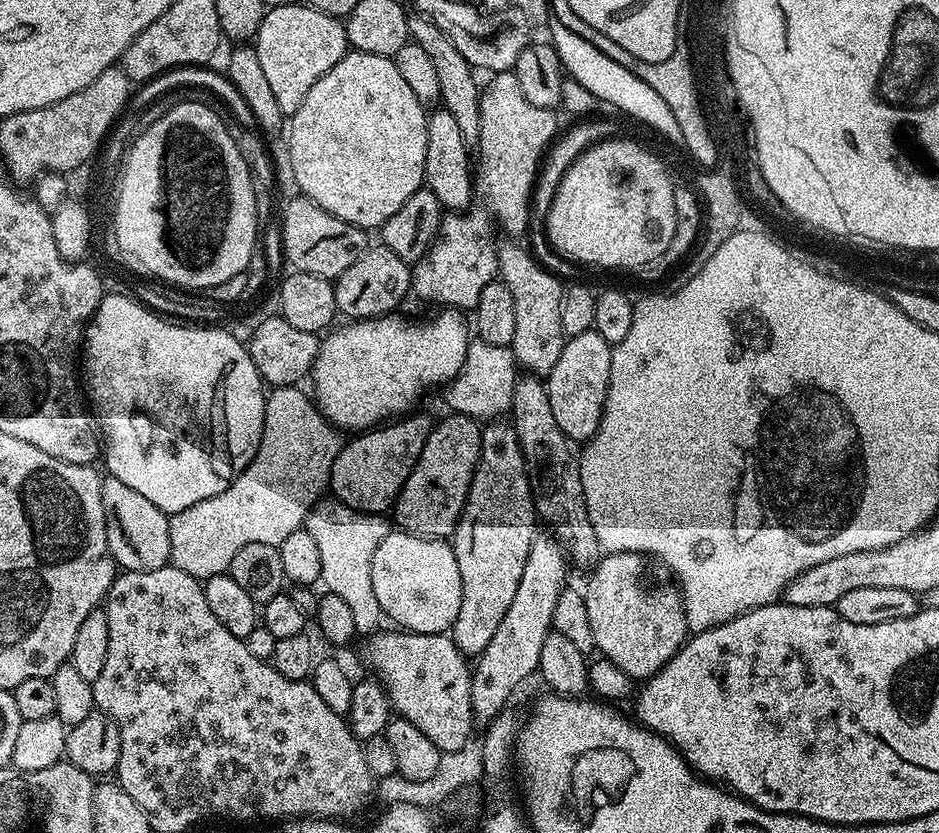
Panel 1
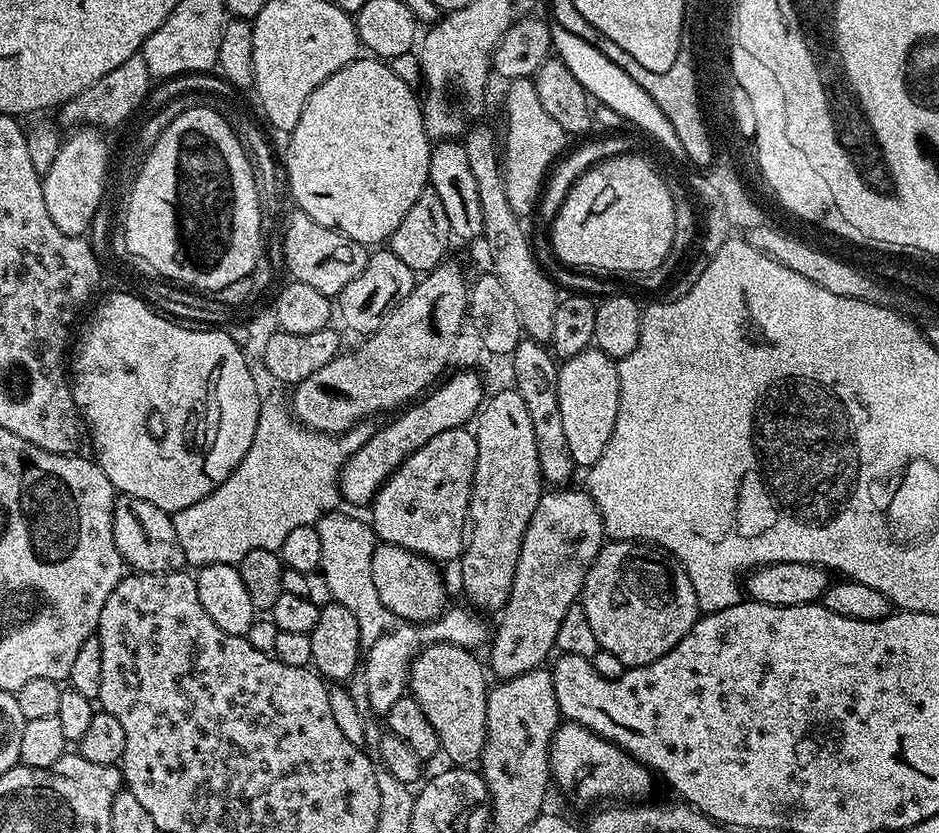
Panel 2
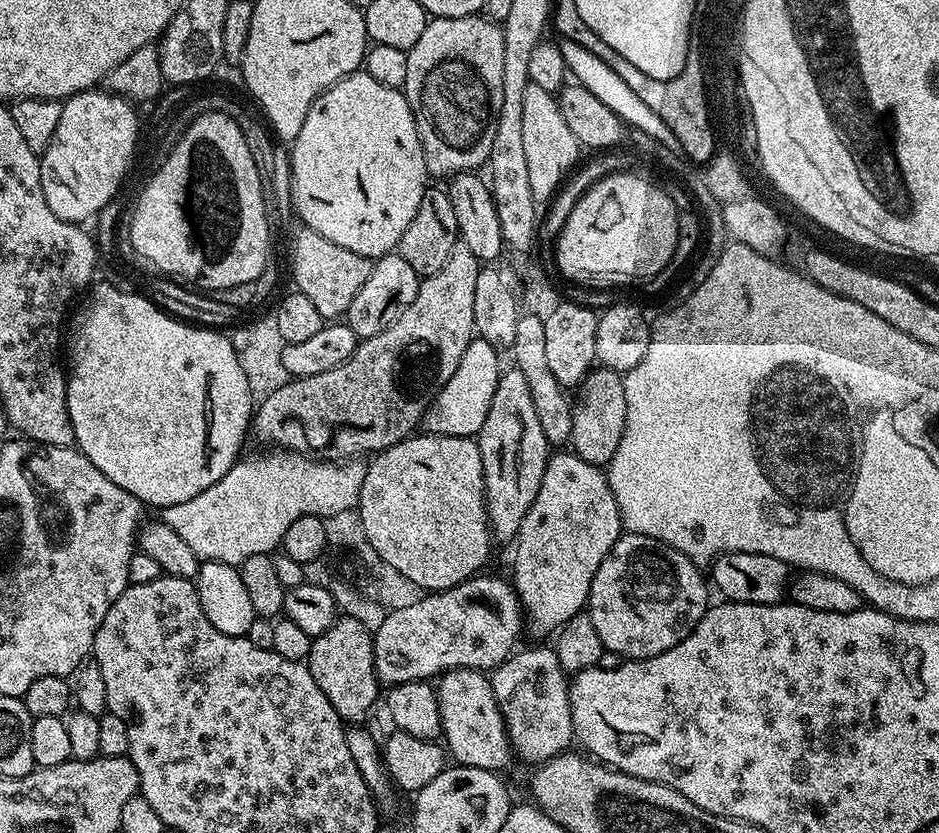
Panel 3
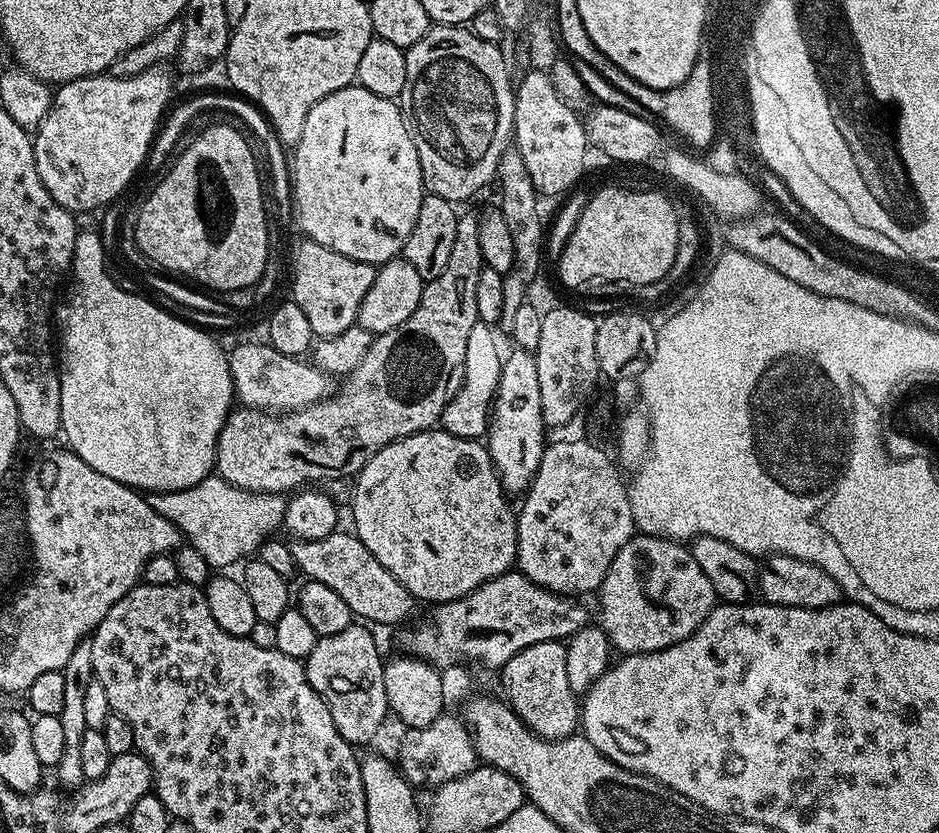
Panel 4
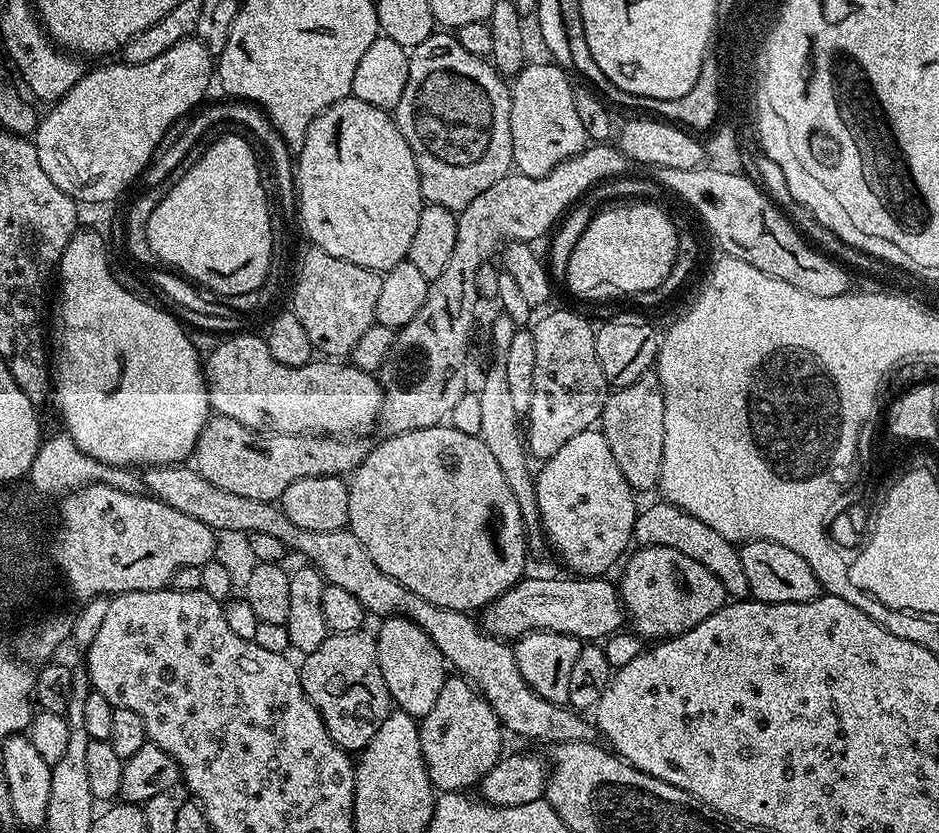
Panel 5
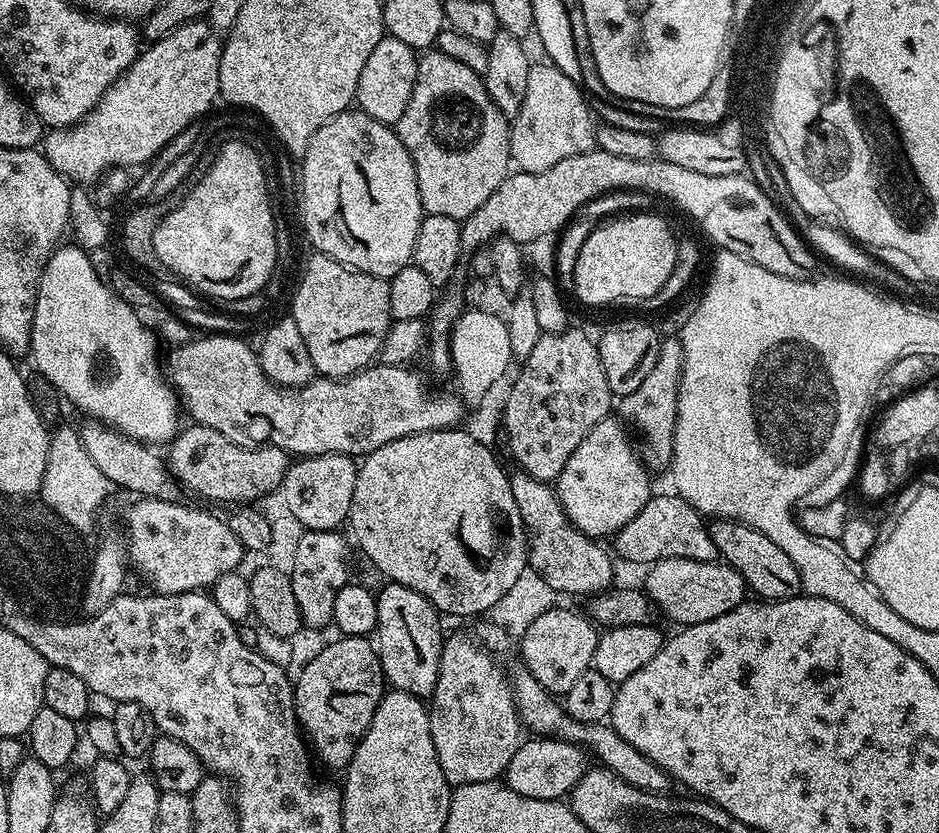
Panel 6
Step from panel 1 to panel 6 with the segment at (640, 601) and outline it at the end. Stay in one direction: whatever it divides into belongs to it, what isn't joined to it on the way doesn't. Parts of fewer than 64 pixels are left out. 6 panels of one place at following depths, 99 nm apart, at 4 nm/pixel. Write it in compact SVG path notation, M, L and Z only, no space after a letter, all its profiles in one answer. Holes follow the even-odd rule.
M690 558L658 560L647 569L646 595L657 609L660 608L676 626L710 622L738 605L745 603L746 585L742 574L723 562L698 562Z

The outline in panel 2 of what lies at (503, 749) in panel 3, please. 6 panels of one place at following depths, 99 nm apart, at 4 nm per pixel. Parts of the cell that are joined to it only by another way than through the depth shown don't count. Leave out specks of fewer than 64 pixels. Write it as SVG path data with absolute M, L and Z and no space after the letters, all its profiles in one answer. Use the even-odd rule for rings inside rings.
M431 644L428 648L420 649L408 672L411 696L418 706L422 706L422 714L430 718L430 726L434 726L438 734L443 755L448 755L452 759L449 761L456 766L475 765L486 742L486 702L490 680L485 665L482 660L480 665L476 656L479 655L470 648Z

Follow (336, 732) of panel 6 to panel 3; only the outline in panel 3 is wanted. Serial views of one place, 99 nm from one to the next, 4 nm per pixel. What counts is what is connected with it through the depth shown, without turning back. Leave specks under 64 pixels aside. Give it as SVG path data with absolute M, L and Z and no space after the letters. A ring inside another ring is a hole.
M341 615L326 630L326 634L315 637L312 649L306 661L318 690L330 698L330 706L340 715L340 719L356 726L372 712L376 704L376 695L382 692L382 685L376 679L374 670L373 633L358 618Z

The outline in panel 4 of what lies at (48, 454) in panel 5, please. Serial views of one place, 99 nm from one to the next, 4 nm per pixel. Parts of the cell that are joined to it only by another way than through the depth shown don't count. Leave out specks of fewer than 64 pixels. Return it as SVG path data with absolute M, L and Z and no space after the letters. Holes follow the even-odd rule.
M218 474L207 476L202 482L190 486L186 490L174 490L173 492L149 492L146 498L162 518L174 522L174 526L179 529L183 539L202 558L206 558L209 569L228 570L231 564L239 565L240 558L248 558L259 549L265 540L273 535L275 528L279 529L284 523L284 512L288 508L287 499L278 492L247 492L241 488L235 488L233 484L228 484Z

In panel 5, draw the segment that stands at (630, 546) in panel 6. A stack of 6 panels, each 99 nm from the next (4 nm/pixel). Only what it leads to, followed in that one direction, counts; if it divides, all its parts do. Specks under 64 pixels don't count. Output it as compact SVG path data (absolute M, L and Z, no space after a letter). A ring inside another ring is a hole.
M667 502L652 504L641 511L636 517L636 524L632 527L635 543L640 546L666 546L686 554L686 558L694 558L694 562L702 562L710 574L722 582L725 593L732 598L744 598L749 595L746 574L742 574L742 562L737 545L731 540L722 538L718 530L706 526L706 522L698 522L694 514L683 512L678 506Z

